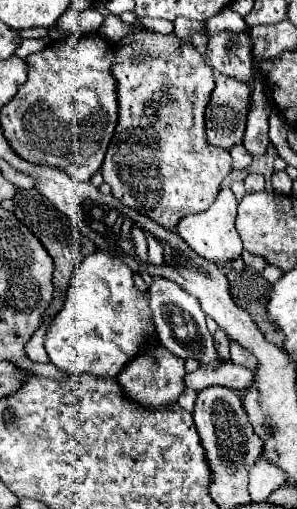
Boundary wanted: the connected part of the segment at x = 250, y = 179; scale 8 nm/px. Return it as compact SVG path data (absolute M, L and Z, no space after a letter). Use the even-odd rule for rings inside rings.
M248 174L244 180L246 192L262 192L264 190L264 178L260 174Z

